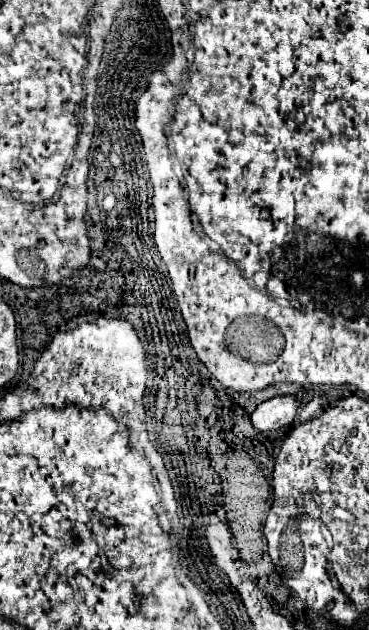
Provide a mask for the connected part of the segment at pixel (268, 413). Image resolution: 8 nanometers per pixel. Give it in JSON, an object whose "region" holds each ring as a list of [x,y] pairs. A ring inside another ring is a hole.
{"region":[[[275,396],[255,408],[255,412],[251,414],[251,422],[261,432],[279,430],[281,426],[287,426],[295,420],[297,408],[299,408],[297,396]]]}

